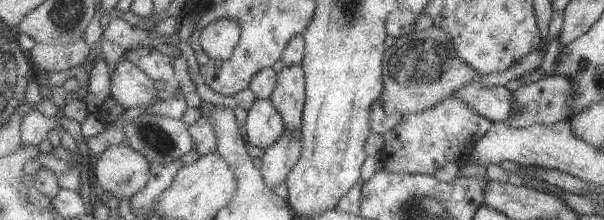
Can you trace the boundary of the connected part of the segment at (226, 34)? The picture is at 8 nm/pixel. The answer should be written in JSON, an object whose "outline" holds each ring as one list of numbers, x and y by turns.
{"outline":[[221,18,214,21,202,32,200,42,210,57,226,60,234,54,242,30,238,21]]}

